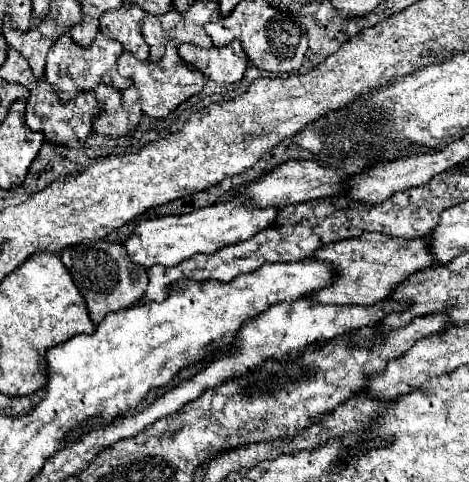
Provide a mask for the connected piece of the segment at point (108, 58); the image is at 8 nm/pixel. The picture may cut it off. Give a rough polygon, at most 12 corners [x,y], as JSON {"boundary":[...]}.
{"boundary":[[65,33],[49,49],[45,79],[61,103],[99,85],[123,91],[117,41],[89,49]]}

